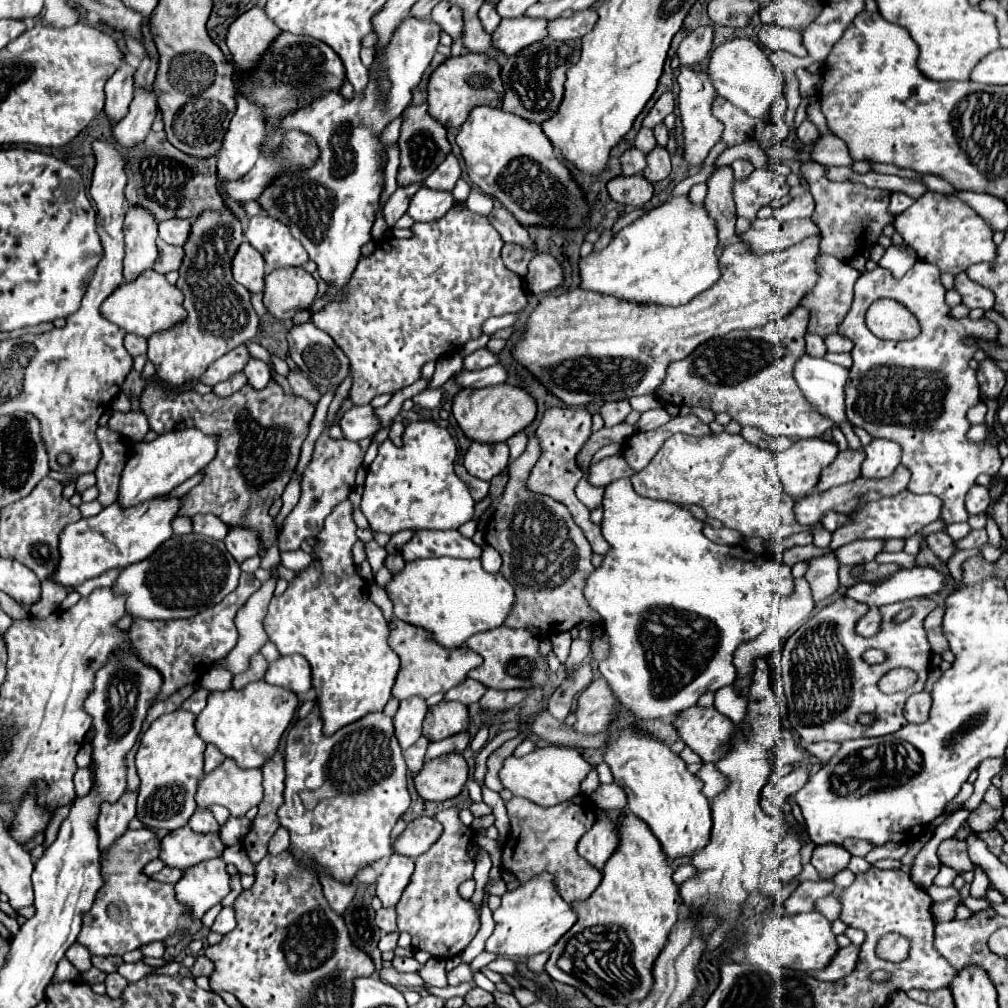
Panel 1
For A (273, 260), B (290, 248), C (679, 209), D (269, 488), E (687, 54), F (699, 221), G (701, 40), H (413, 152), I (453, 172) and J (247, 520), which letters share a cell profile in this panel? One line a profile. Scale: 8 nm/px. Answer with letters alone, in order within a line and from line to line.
A B
C F
D J
E G
H
I

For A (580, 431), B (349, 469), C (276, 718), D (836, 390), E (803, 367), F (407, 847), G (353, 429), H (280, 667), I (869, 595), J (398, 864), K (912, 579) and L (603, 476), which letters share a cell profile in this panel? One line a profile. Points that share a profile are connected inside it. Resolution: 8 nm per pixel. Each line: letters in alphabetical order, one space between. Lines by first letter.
A
B
C
D E
F
G
H
I K
J
L

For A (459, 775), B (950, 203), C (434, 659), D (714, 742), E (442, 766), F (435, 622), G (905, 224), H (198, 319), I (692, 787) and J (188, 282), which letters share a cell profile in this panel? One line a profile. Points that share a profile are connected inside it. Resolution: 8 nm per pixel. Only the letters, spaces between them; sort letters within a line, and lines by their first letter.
A E
B G
C
D
F
H J
I

